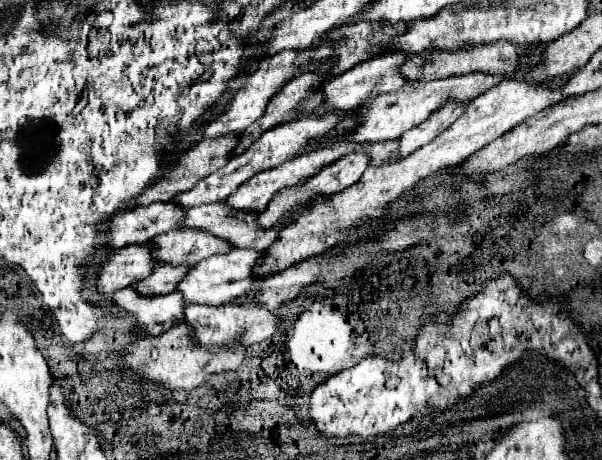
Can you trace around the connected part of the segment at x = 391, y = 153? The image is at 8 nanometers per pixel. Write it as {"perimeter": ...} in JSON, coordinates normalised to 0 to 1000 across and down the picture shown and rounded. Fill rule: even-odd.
{"perimeter":[[[648,302],[648,307],[628,307],[628,311],[605,311],[605,315],[591,315],[591,328],[601,328],[611,337],[615,359],[628,363],[635,354],[645,354],[648,346],[661,346],[664,341],[664,302]]]}

